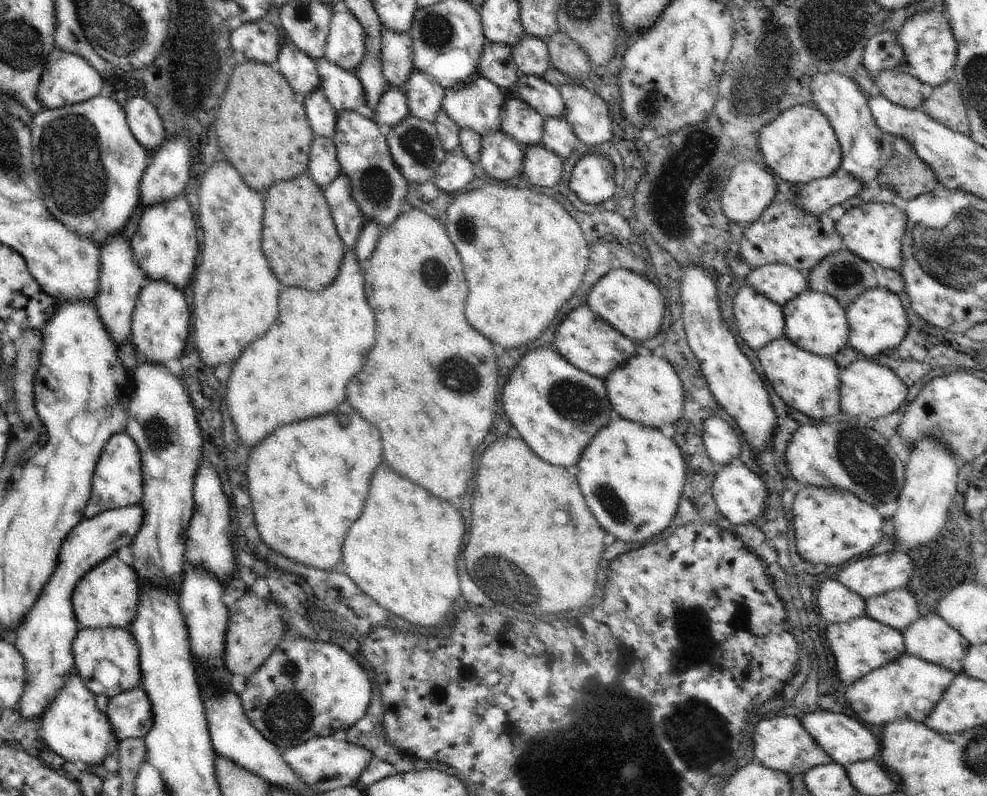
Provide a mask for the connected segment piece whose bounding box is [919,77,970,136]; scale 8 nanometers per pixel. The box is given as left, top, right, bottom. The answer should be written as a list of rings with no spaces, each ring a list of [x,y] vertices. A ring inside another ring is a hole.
[[[950,77],[946,84],[929,89],[927,99],[919,109],[950,130],[969,136],[970,120],[967,108],[960,94],[958,83],[953,77]]]

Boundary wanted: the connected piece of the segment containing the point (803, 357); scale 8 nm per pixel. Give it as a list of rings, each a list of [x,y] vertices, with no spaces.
[[[782,336],[758,350],[758,358],[764,368],[766,378],[771,382],[776,394],[792,408],[812,416],[828,418],[840,411],[840,376],[842,369],[834,358],[815,355],[802,350],[788,337]]]

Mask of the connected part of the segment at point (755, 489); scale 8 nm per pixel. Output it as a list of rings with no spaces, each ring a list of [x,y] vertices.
[[[735,461],[718,468],[712,492],[724,518],[736,526],[762,517],[768,489],[761,477]]]

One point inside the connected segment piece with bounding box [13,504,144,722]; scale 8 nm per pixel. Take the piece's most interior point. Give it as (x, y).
(45, 638)

